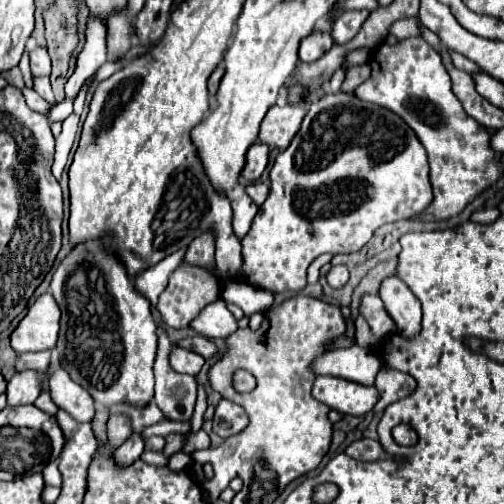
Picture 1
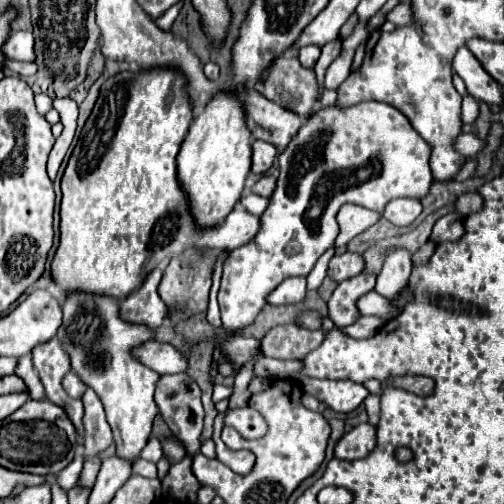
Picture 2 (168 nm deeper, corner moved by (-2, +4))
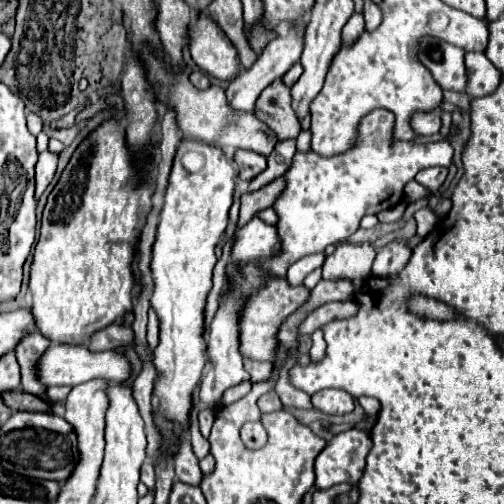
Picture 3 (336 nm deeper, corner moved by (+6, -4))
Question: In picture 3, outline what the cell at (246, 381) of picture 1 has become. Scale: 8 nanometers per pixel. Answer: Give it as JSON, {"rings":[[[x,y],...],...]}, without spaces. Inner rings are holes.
{"rings":[[[203,408],[198,412],[199,429],[202,436],[208,436],[215,420],[215,411]]]}

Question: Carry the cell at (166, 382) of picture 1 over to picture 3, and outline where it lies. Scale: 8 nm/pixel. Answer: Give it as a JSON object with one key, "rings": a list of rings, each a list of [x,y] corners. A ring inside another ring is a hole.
{"rings":[[[186,436],[180,438],[180,446],[178,446],[178,452],[176,452],[174,464],[176,464],[176,480],[190,484],[190,486],[200,486],[200,480],[204,478],[204,474],[198,466],[198,458],[194,456]]]}

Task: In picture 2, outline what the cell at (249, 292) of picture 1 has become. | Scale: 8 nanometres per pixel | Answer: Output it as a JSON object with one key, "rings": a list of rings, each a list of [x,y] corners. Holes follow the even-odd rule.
{"rings":[[[288,278],[266,296],[266,302],[272,306],[294,304],[302,302],[304,296],[306,296],[306,278]]]}

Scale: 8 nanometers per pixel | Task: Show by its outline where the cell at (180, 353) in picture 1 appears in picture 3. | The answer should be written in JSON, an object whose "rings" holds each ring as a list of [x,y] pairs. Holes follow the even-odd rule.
{"rings":[[[50,344],[48,352],[40,356],[36,362],[36,376],[42,380],[46,386],[46,376],[48,376],[48,386],[76,386],[82,382],[88,382],[92,378],[108,378],[114,382],[124,382],[130,376],[130,364],[126,356],[106,350],[106,352],[88,352],[86,346],[68,346],[68,344]]]}

